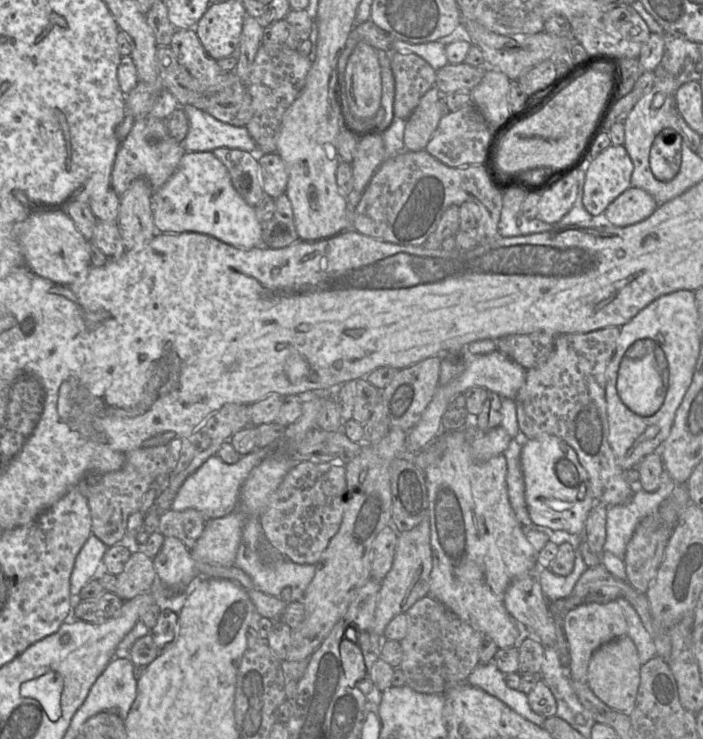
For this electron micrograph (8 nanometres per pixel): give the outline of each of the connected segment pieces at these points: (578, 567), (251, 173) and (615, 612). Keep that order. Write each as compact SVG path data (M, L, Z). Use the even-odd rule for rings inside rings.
M581 551L576 552L574 569L568 576L556 575L549 569L537 569L537 577L546 599L552 603L570 597L579 578L587 569Z
M224 147L214 149L212 153L227 168L233 187L244 201L252 207L258 205L265 196L260 179L258 155Z
M617 600L605 604L585 604L569 611L563 619L562 628L569 643L571 676L580 683L587 683L588 666L593 653L601 645L625 636L628 632L626 618Z

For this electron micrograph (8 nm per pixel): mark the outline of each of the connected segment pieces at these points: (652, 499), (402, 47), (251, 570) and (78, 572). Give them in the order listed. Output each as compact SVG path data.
M664 470L661 483L655 492L636 489L629 501L621 505L609 506L606 515L606 539L603 552L624 559L626 548L636 527L672 493L676 483Z
M462 25L447 37L441 38L438 41L411 44L401 40L394 40L392 43L392 50L401 54L415 53L427 61L431 67L437 71L448 64L446 56L446 45L456 42L466 41L470 42L470 37Z
M256 516L247 517L234 565L251 577L259 591L278 597L281 591L288 587L291 589L290 603L302 602L304 592L315 575L316 565L296 564L282 555L274 546L270 547L266 560L262 560L259 549L266 540L261 528L260 518Z
M91 535L77 555L70 579L73 607L80 602L81 589L93 579L98 566L103 563L107 549L101 540Z

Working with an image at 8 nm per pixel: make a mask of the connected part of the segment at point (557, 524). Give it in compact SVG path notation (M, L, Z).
M540 435L524 443L521 466L525 500L532 522L553 532L564 532L570 537L581 536L594 507L594 499L588 473L575 450L557 436Z

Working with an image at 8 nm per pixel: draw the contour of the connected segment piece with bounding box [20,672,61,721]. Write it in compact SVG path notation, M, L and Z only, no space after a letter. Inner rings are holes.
M49 672L40 678L23 683L20 694L39 702L52 721L59 718L61 678L57 672Z

